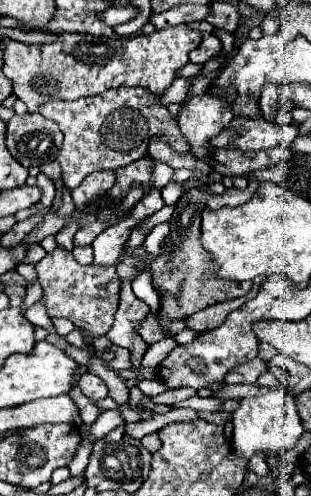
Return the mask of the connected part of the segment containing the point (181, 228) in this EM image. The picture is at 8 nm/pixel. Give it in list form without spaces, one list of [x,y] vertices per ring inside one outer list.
[[[189,189],[181,195],[181,203],[175,207],[171,217],[171,233],[167,235],[169,241],[173,241],[169,261],[165,257],[157,257],[151,265],[153,269],[153,285],[161,293],[163,291],[163,313],[167,319],[177,317],[189,317],[213,303],[243,297],[249,293],[253,281],[225,281],[215,275],[217,267],[209,261],[207,251],[201,247],[199,233],[201,233],[201,213],[207,207],[207,193],[199,189]]]

